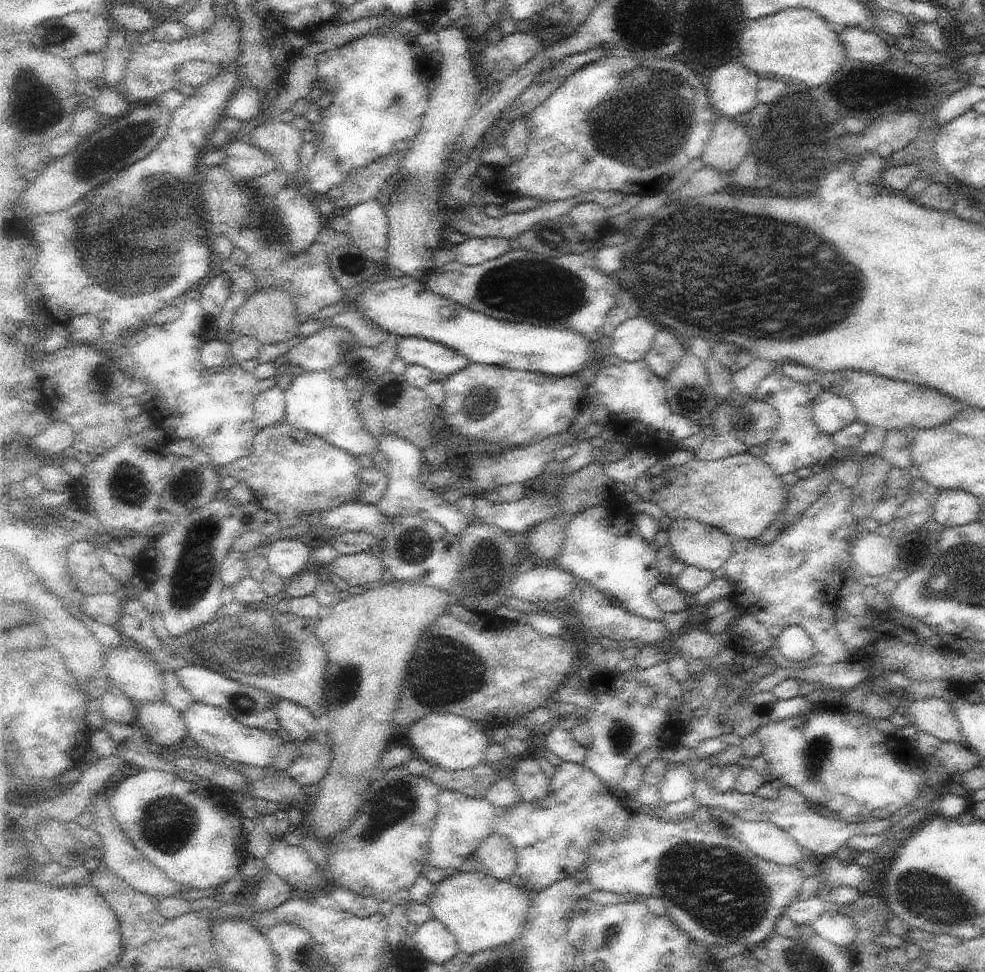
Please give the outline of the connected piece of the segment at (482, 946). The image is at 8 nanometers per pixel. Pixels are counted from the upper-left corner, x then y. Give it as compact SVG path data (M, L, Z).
M456 871L435 883L427 904L432 916L444 923L458 943L459 950L474 953L504 946L523 935L531 894L483 871Z

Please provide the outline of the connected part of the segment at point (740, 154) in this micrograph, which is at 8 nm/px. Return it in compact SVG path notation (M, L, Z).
M721 114L713 126L701 160L706 166L730 172L748 156L750 149L746 128L740 126L734 117Z

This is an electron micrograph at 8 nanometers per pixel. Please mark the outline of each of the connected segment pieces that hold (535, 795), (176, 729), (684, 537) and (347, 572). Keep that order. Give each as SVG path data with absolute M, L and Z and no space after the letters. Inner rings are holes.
M522 759L512 768L510 775L517 786L522 801L536 802L546 798L551 789L548 778L536 759Z
M166 699L137 706L136 721L152 743L176 746L188 737L185 719Z
M696 519L673 520L664 534L676 558L687 566L719 574L733 553L734 538Z
M370 551L353 555L338 555L333 562L333 572L346 580L349 586L370 586L382 580L385 570L380 556Z

